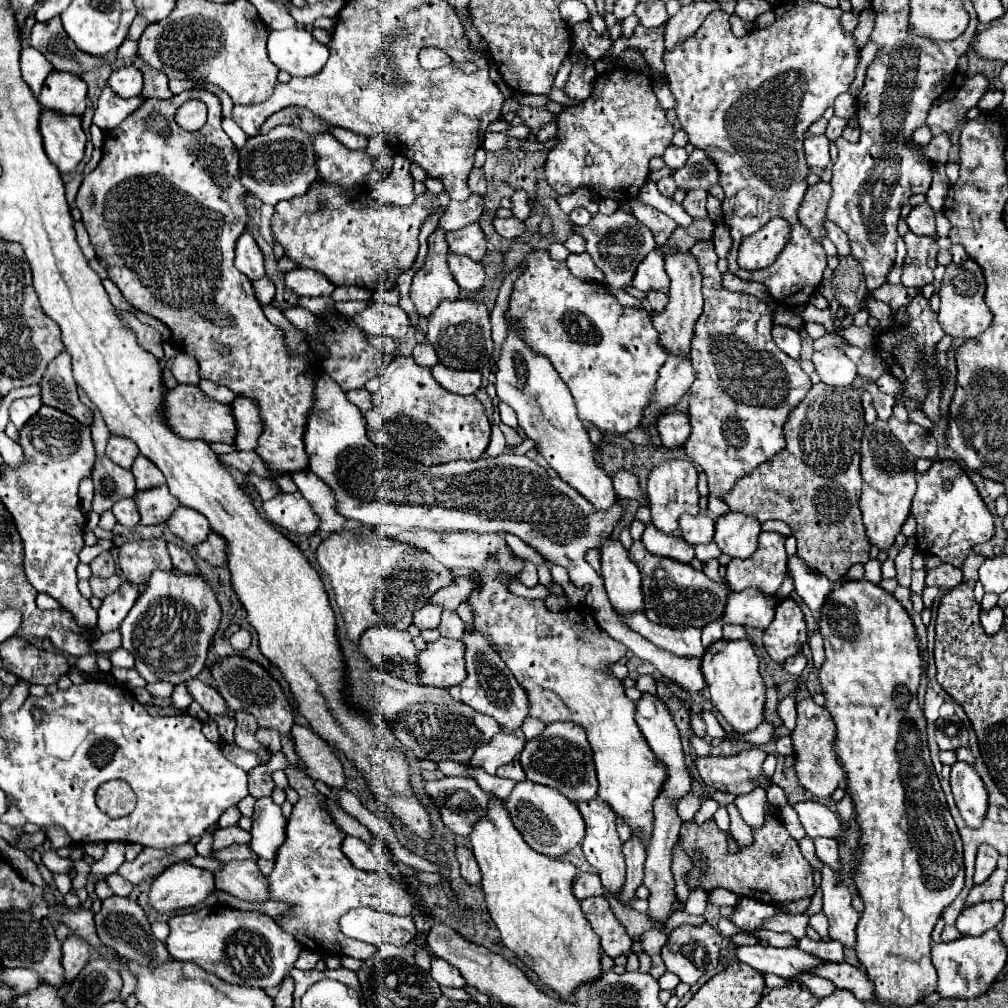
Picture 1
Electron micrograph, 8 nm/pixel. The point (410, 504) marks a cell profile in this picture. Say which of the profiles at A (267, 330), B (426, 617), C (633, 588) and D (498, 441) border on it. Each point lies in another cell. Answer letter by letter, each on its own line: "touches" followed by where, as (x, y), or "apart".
A: touches (308, 420)
B: apart
C: touches (608, 596)
D: touches (494, 456)

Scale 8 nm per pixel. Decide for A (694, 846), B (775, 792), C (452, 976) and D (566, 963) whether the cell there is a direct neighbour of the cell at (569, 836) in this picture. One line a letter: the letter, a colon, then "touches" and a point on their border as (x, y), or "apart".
A: apart
B: apart
C: apart
D: touches (523, 837)

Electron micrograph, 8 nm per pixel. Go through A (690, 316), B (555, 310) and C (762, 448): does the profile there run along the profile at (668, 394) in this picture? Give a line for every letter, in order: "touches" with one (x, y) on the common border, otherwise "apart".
A: touches (677, 354)
B: touches (654, 388)
C: touches (694, 372)

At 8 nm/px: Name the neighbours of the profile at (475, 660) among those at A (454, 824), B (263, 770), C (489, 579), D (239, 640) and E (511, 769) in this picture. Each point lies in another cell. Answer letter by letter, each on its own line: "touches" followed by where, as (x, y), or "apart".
A: apart
B: apart
C: touches (506, 665)
D: apart
E: apart

